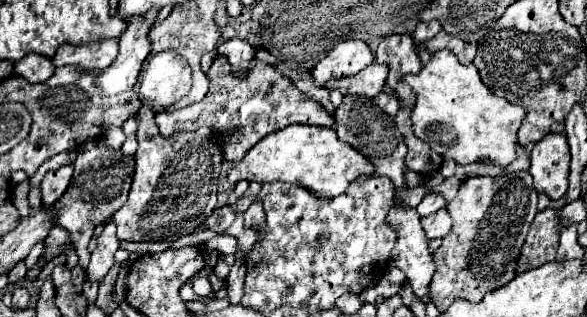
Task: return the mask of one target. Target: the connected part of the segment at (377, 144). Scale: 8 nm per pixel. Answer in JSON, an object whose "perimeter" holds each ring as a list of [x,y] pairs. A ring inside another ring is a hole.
{"perimeter":[[[346,95],[342,105],[336,109],[336,133],[338,133],[340,141],[352,145],[356,151],[360,151],[374,165],[374,175],[386,175],[394,181],[396,187],[402,187],[404,169],[406,169],[406,165],[404,165],[406,145],[404,145],[402,135],[394,123],[394,117],[386,115],[368,97]]]}

